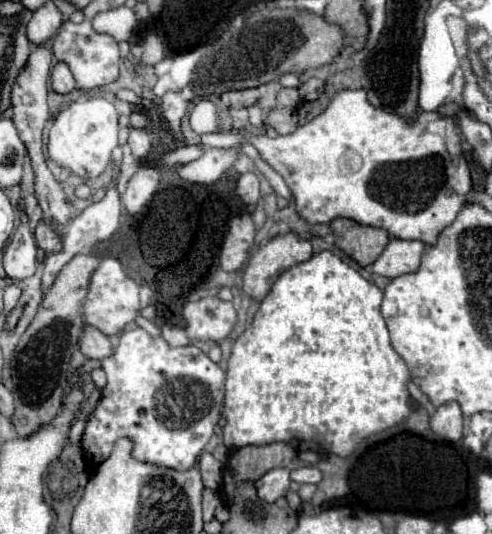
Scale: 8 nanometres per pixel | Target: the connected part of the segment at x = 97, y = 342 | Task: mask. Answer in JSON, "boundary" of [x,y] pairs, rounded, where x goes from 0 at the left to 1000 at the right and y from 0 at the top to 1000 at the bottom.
{"boundary":[[[183,609],[171,612],[171,627],[163,635],[163,654],[167,654],[167,661],[175,669],[203,672],[203,676],[215,672],[215,669],[224,669],[224,661],[232,657],[224,635],[211,624],[203,624],[199,616],[183,612]]]}

